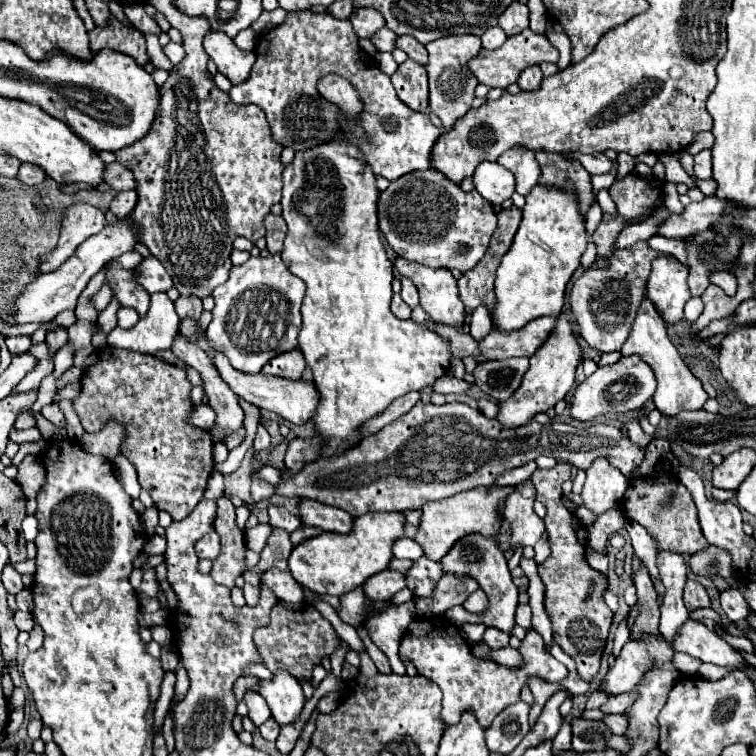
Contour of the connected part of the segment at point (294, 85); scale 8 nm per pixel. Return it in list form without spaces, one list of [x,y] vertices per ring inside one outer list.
[[[312,10],[290,12],[286,16],[284,24],[280,24],[278,28],[260,36],[260,44],[256,46],[254,52],[258,58],[256,58],[256,64],[252,68],[250,78],[244,84],[232,86],[230,98],[238,104],[260,106],[266,112],[272,134],[280,144],[292,146],[294,150],[302,150],[302,148],[312,148],[312,146],[328,140],[330,136],[338,134],[338,130],[340,130],[338,110],[334,108],[334,104],[328,104],[326,100],[322,100],[318,96],[318,90],[316,90],[318,76],[324,76],[328,72],[336,72],[354,84],[354,88],[360,92],[360,96],[366,104],[364,112],[362,112],[362,126],[368,134],[370,144],[364,144],[362,152],[364,152],[366,162],[372,166],[374,174],[384,176],[386,180],[396,180],[408,172],[430,168],[430,146],[434,146],[434,140],[438,140],[440,130],[430,122],[426,112],[410,110],[396,96],[396,90],[390,82],[390,76],[382,74],[380,68],[376,66],[376,60],[372,56],[368,58],[366,52],[360,50],[358,36],[354,34],[350,20],[338,20],[330,12],[322,12],[322,14],[316,14]]]

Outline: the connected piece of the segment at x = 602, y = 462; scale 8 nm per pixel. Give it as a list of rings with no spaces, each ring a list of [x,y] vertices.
[[[596,458],[586,470],[586,482],[582,490],[584,506],[596,516],[614,508],[626,492],[626,478],[606,458]]]

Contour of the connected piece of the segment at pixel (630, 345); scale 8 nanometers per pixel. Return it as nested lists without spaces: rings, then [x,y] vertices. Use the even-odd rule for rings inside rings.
[[[650,300],[642,302],[642,306],[638,310],[638,316],[636,316],[636,322],[634,322],[634,328],[632,328],[628,340],[624,342],[620,354],[622,356],[640,356],[654,370],[654,376],[656,376],[656,382],[658,382],[656,392],[654,392],[654,404],[662,414],[676,416],[682,410],[698,410],[708,400],[708,394],[704,392],[702,384],[692,376],[692,372],[688,372],[688,368],[682,362],[678,350],[670,342],[670,338],[666,334],[666,324],[658,316],[658,312],[650,304]]]

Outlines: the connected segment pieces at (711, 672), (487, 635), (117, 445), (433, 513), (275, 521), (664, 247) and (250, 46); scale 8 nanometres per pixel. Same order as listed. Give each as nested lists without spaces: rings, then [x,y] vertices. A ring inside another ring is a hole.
[[[702,663],[697,671],[697,675],[702,679],[715,681],[732,671],[734,670],[722,668],[710,663]]]
[[[486,628],[484,632],[484,642],[490,646],[490,648],[504,648],[508,644],[510,636],[502,630],[496,630],[496,628]]]
[[[108,420],[104,424],[104,428],[100,432],[92,432],[92,434],[84,434],[82,436],[82,446],[92,452],[92,454],[100,454],[106,456],[108,460],[112,460],[114,456],[120,454],[122,448],[122,424],[116,420]]]
[[[482,486],[482,488],[474,488],[468,492],[456,494],[448,500],[428,502],[422,506],[422,518],[420,518],[414,540],[422,546],[426,558],[438,562],[454,546],[454,540],[460,540],[462,536],[466,536],[470,532],[478,532],[482,536],[494,536],[500,532],[500,520],[498,520],[496,510],[510,492],[512,492],[512,488]]]
[[[268,506],[268,516],[270,516],[270,526],[284,528],[286,532],[294,532],[300,526],[298,516],[292,514],[292,512],[288,512],[282,506]]]
[[[655,235],[647,240],[647,243],[652,249],[658,252],[672,254],[682,264],[688,266],[684,240],[670,239],[662,235]]]
[[[246,28],[246,30],[242,30],[242,32],[234,38],[234,42],[236,42],[242,50],[254,50],[256,38],[258,38],[258,34],[256,34],[252,28]]]

